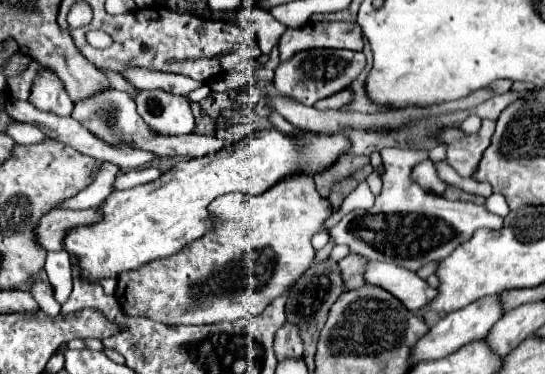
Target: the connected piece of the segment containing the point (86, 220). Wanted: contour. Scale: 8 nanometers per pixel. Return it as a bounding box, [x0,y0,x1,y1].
[35,208,99,252]

